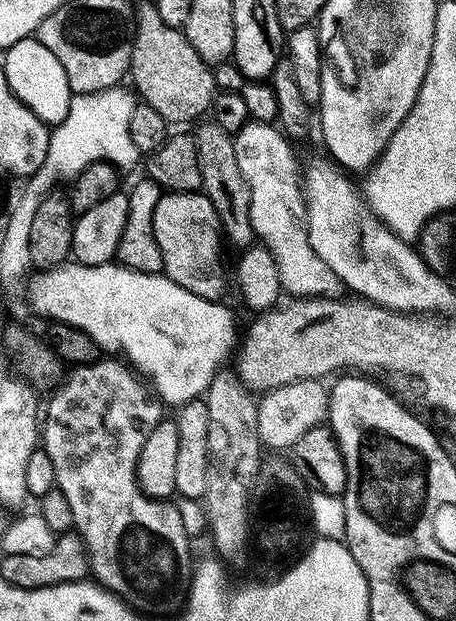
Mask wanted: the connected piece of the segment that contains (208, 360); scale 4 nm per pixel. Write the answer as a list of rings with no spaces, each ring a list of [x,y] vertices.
[[[66,263],[43,269],[28,278],[27,290],[28,306],[34,314],[49,317],[50,322],[62,321],[71,327],[79,327],[79,331],[87,331],[102,351],[120,355],[138,374],[148,378],[152,392],[166,406],[180,407],[187,401],[198,400],[206,392],[213,376],[222,372],[224,365],[221,364],[228,359],[229,348],[239,341],[237,321],[225,303],[191,295],[191,291],[179,287],[179,283],[161,273],[144,273],[120,263]]]

